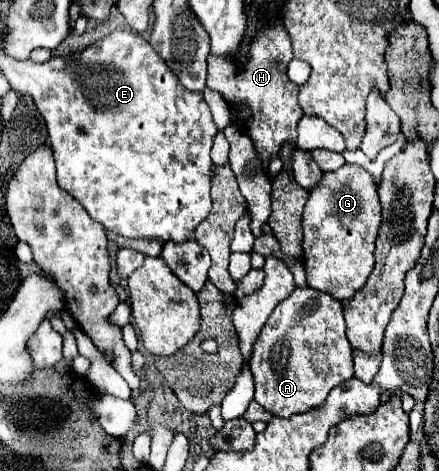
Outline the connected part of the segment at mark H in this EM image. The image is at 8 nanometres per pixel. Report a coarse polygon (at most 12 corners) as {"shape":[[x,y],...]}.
{"shape":[[265,24],[247,60],[207,58],[207,88],[245,106],[243,130],[269,174],[303,112],[287,76],[291,40]]}

